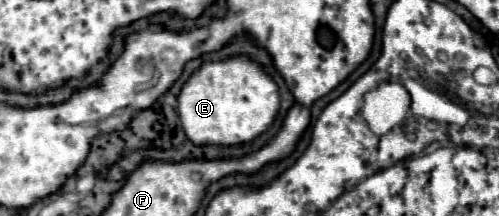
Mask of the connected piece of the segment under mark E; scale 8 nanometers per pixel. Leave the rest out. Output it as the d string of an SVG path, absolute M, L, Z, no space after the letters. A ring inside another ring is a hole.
M246 54L230 56L220 62L204 62L188 76L178 96L180 122L194 144L230 146L236 142L250 142L274 122L278 108L280 94L276 82Z

